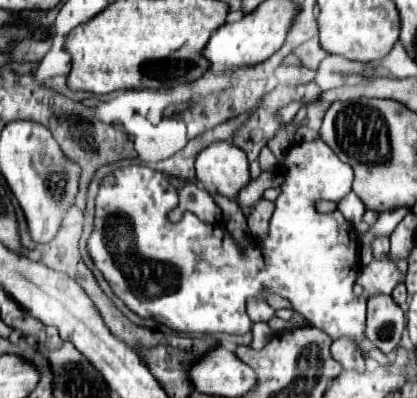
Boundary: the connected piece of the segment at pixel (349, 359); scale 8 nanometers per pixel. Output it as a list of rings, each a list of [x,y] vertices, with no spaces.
[[[340,338],[332,344],[332,358],[336,358],[336,362],[340,362],[344,370],[364,370],[366,368],[364,356],[346,338]]]

